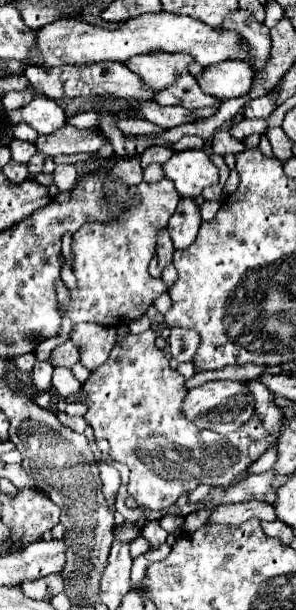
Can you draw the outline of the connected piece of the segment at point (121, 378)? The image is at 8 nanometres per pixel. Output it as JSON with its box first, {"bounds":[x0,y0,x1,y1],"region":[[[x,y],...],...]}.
{"bounds":[64,330,276,510],"region":[[[148,330],[138,336],[128,336],[124,342],[116,344],[102,368],[96,368],[90,372],[90,378],[82,384],[82,390],[76,394],[70,394],[64,398],[64,402],[82,402],[88,406],[88,412],[84,414],[86,422],[92,426],[96,438],[108,440],[112,448],[112,460],[122,462],[130,468],[130,482],[128,482],[128,494],[140,502],[144,508],[150,510],[162,510],[172,506],[178,496],[184,490],[194,490],[200,484],[208,486],[228,486],[238,474],[246,472],[250,464],[254,464],[268,448],[276,444],[276,432],[264,428],[262,420],[254,414],[248,424],[244,424],[230,440],[224,438],[220,440],[218,434],[210,430],[200,430],[196,428],[190,420],[184,418],[180,406],[186,396],[186,378],[180,376],[178,372],[170,370],[168,356],[160,352],[154,346],[156,334],[154,330]]]}

